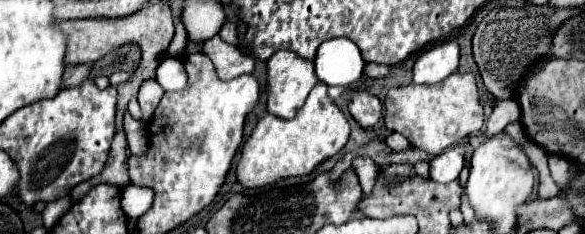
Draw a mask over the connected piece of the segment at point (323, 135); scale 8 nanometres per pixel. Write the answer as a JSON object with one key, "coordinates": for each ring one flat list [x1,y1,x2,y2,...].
{"coordinates":[[319,82,303,108,297,112,295,118,285,120,273,114,265,114,249,140,243,146,241,160,237,166,237,180,245,188,259,188,267,186,279,178,289,176,307,176,319,162,335,156,349,140,351,126,345,118,343,110,329,98,329,86]]}

